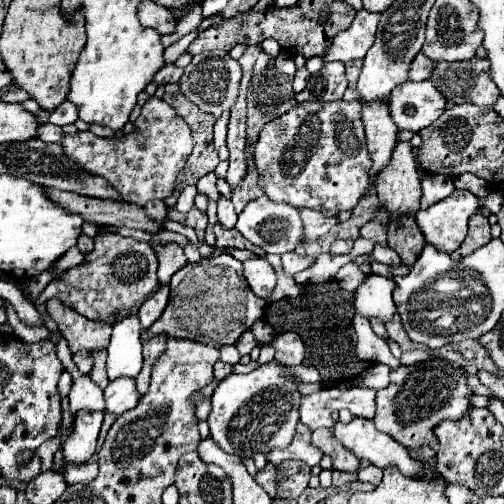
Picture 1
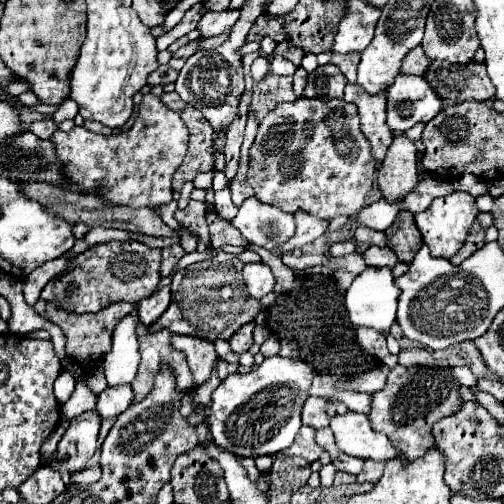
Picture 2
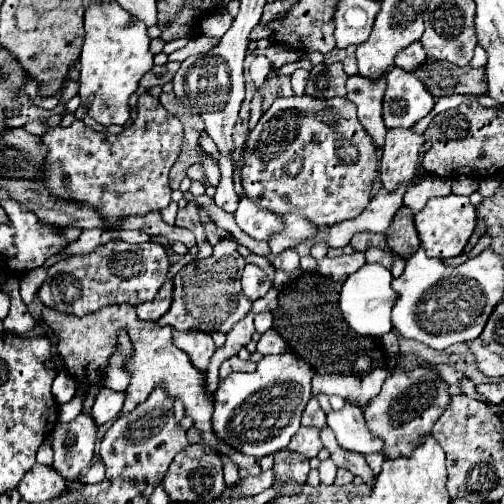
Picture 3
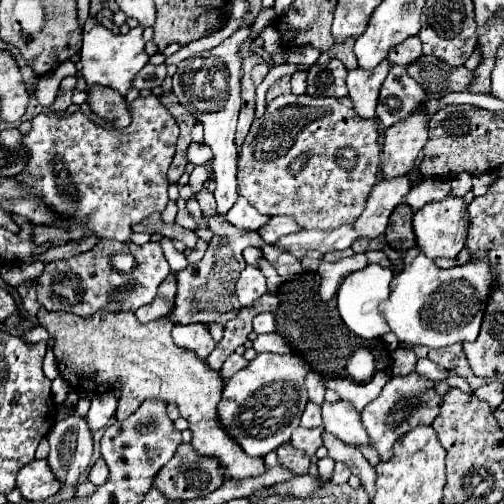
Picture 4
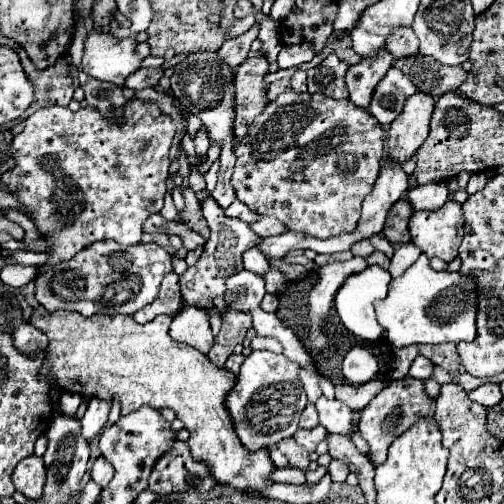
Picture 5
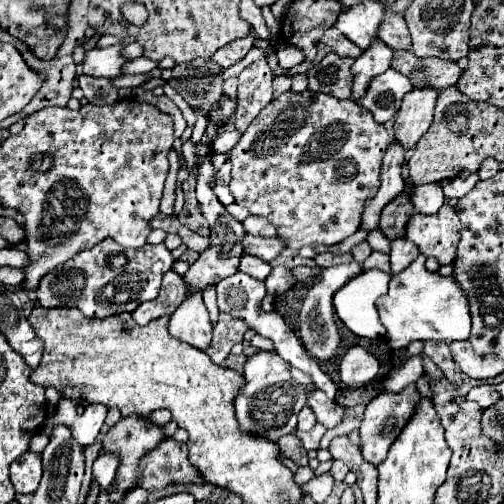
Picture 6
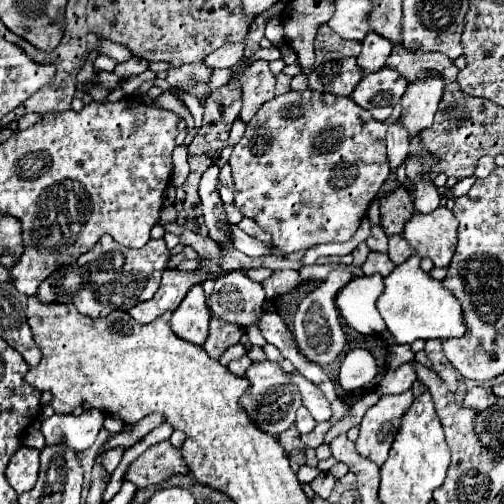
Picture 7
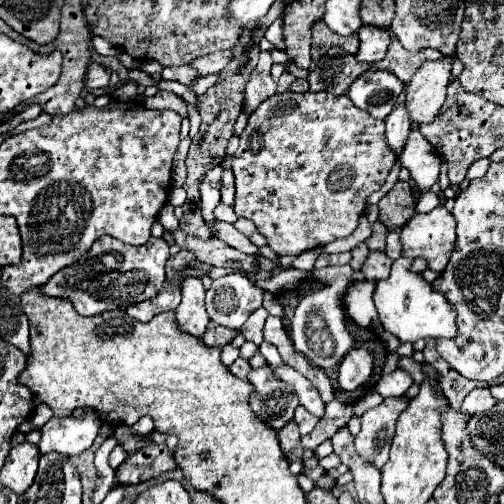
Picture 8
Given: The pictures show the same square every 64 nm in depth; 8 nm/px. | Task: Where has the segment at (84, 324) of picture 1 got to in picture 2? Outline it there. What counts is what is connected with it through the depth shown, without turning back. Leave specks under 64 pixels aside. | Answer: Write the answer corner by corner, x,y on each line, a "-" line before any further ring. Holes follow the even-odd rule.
46,304
46,318
64,330
66,354
76,364
80,364
84,368
84,372
88,374
92,370
94,362
98,362
110,350
112,332
114,332
116,324
122,320
122,316
130,314
132,310
134,310
132,304
112,304
104,312
98,312
98,314
72,314
72,312
64,312
62,308
58,308
54,304

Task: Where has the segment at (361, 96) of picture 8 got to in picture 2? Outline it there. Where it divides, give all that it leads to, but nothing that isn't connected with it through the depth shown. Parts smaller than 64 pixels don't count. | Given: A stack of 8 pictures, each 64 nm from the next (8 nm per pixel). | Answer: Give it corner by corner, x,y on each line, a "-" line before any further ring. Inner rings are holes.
396,76
388,88
388,126
406,132
416,124
430,122
442,110
442,100
422,76

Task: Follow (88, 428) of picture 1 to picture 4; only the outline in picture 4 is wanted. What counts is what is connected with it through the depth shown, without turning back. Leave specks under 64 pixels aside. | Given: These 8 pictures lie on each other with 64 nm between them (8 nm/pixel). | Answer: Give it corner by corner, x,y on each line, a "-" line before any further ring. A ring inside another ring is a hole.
74,414
66,420
58,420
48,434
48,442
48,464
52,472
62,486
74,486
92,460
92,432
88,430
86,418

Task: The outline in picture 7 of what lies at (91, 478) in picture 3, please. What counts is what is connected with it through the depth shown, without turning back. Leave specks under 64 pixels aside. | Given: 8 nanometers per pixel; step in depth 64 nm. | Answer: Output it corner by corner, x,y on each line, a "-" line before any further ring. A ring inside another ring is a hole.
122,446
106,450
106,452
102,454
102,460
100,460
102,468
104,468
108,474
112,474
112,472
116,470
116,466
120,464
120,460
122,460
122,454
124,454
124,448
122,448

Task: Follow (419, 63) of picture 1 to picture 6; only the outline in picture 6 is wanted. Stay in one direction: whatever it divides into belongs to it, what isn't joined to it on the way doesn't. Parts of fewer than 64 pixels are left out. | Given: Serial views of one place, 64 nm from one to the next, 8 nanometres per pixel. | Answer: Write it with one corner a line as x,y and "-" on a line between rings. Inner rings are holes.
384,16
384,28
380,28
380,40
392,50
410,50
412,38
402,16

